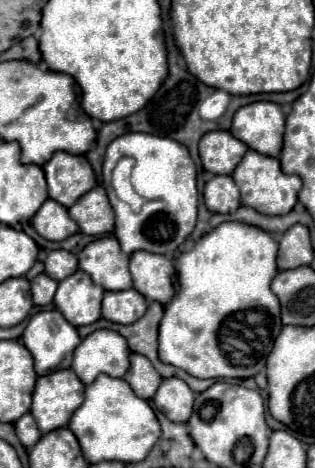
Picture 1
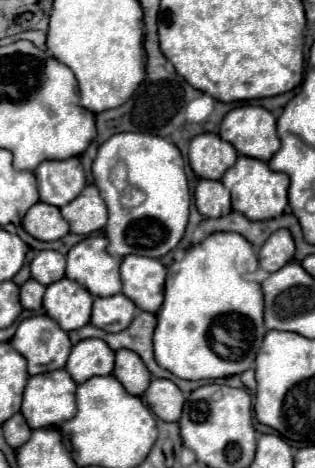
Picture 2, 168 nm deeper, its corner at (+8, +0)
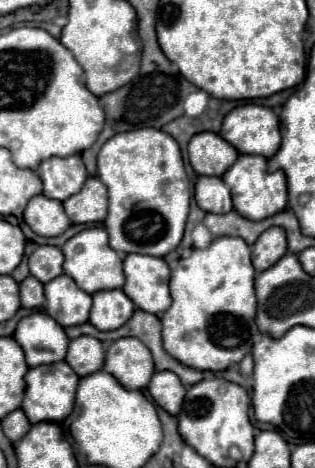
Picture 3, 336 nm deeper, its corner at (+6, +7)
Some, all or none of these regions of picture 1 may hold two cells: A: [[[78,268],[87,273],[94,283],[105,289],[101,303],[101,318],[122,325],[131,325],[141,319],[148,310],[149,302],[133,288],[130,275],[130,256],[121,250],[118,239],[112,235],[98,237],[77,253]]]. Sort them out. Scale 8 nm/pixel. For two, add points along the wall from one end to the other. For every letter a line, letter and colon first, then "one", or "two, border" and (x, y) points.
A: two, border (132, 288), (118, 290), (105, 291)

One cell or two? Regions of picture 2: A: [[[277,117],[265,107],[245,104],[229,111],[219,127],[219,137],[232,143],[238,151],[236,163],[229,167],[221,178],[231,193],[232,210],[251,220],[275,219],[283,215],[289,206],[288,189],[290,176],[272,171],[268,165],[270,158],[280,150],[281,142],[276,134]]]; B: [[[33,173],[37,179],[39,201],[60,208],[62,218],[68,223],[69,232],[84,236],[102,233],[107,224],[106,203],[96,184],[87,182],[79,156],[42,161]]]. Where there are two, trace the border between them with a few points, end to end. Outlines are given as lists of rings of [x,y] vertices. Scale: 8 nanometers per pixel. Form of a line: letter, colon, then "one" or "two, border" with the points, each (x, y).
A: two, border (239, 155), (245, 154), (267, 162)
B: two, border (88, 183), (74, 198), (60, 208)

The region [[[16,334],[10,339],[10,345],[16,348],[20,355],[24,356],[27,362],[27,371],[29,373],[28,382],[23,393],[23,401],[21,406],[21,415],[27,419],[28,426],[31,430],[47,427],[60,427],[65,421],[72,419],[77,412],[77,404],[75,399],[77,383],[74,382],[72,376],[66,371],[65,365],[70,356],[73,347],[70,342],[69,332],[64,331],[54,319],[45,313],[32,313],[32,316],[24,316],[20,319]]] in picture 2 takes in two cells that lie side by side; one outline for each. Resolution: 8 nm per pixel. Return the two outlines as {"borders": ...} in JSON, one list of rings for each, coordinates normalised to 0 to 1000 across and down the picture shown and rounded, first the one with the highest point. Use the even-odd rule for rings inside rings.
{"borders":[[[[133,667],[102,669],[98,677],[83,673],[60,688],[51,714],[38,718],[29,733],[83,767],[92,803],[206,786],[232,741],[219,709],[203,707],[203,701],[194,701],[171,682]]],[[[210,786],[92,803],[73,840],[67,887],[86,895],[98,919],[149,912],[190,912],[206,900],[229,895],[244,880],[238,853],[244,818],[216,799]]]]}

